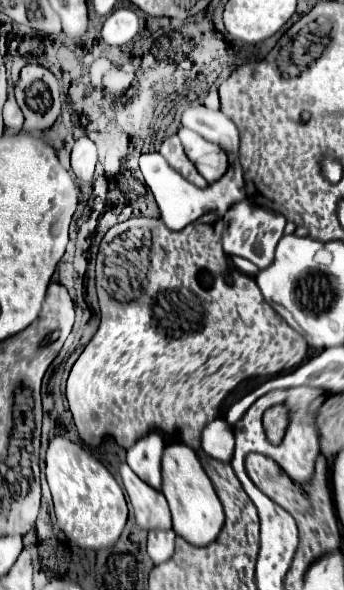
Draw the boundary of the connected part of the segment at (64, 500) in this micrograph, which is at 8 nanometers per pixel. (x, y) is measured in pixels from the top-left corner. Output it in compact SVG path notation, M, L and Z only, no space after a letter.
M55 437L49 441L45 473L53 493L57 525L69 541L81 549L95 551L113 547L127 523L127 502L123 489L105 465L79 447L79 443L65 437Z

